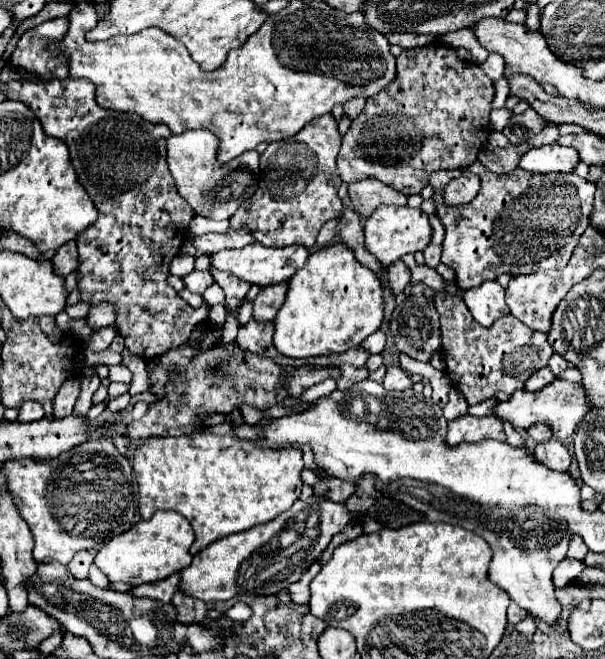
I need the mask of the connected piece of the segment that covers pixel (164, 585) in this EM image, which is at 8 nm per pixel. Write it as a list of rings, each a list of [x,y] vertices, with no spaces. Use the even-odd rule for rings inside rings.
[[[174,573],[166,581],[158,581],[154,585],[138,585],[132,589],[132,593],[136,597],[150,597],[150,599],[170,603],[178,589],[180,589],[180,573]]]

